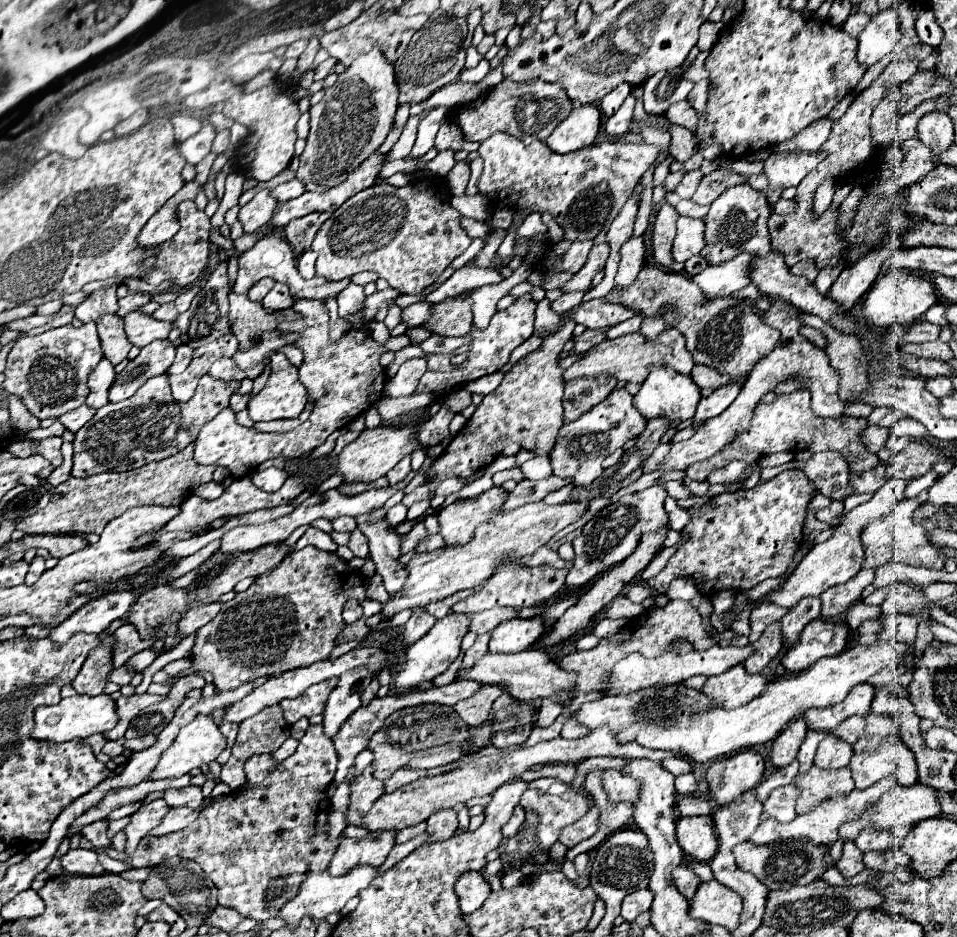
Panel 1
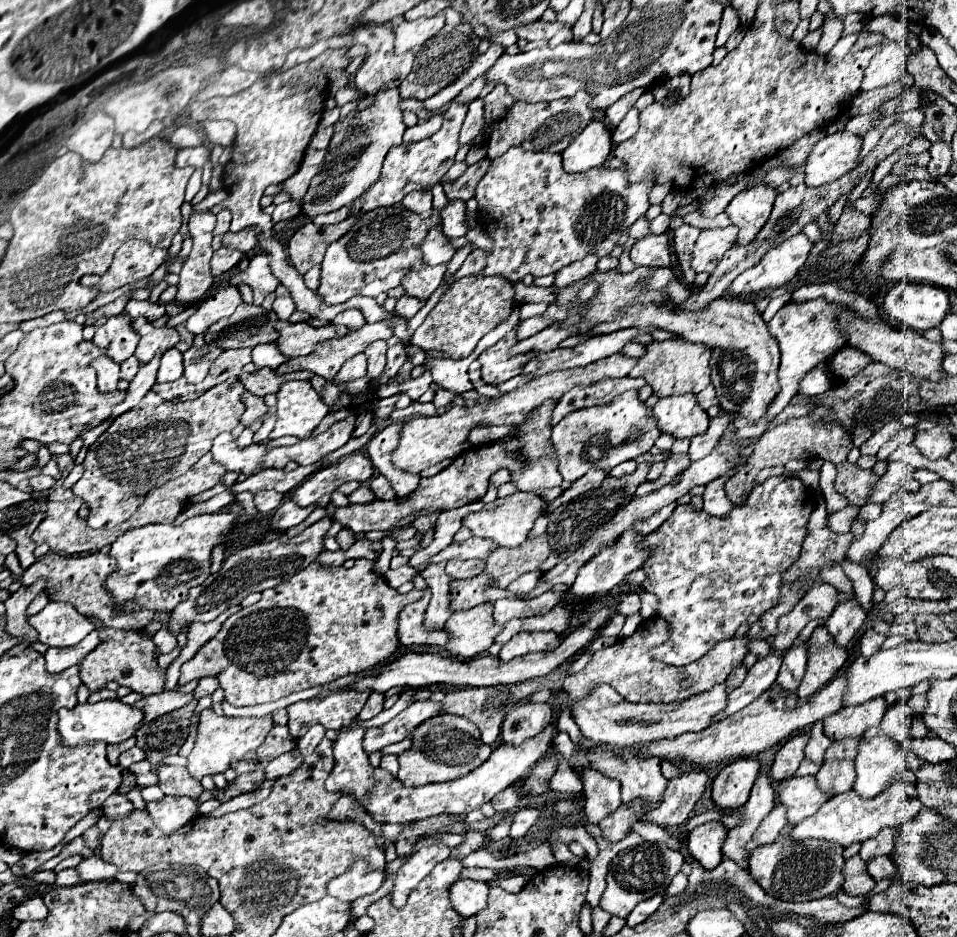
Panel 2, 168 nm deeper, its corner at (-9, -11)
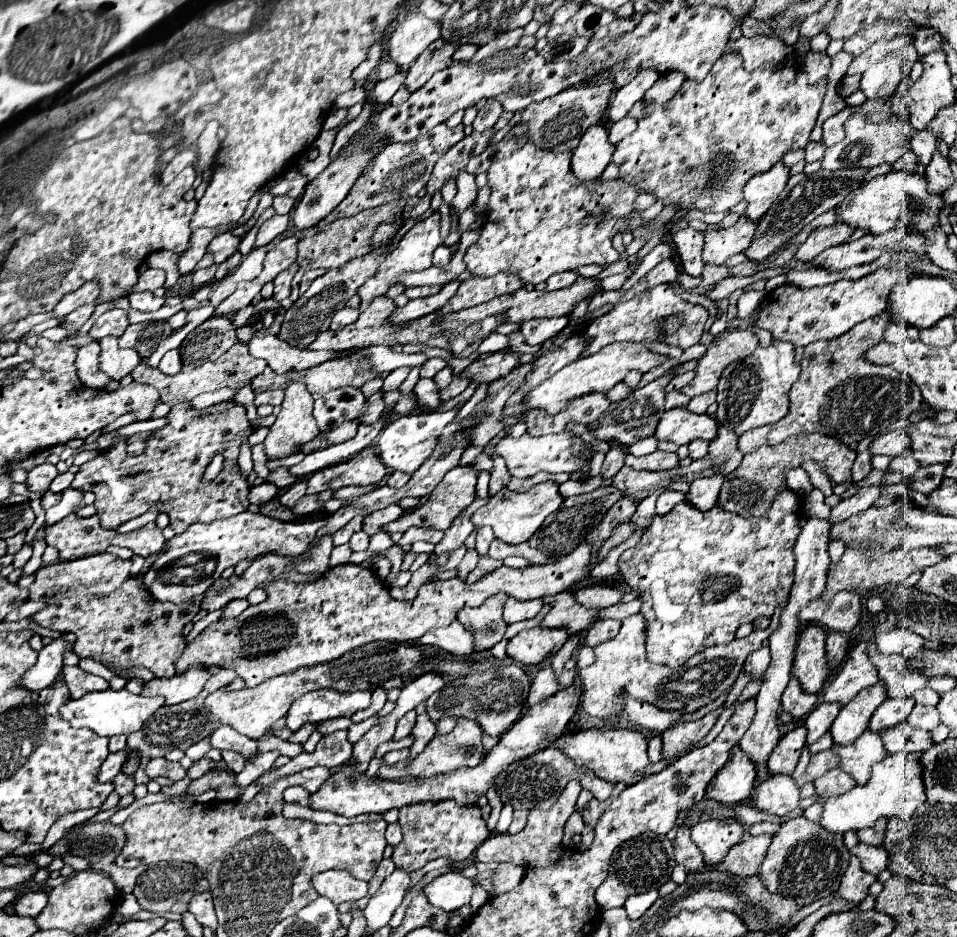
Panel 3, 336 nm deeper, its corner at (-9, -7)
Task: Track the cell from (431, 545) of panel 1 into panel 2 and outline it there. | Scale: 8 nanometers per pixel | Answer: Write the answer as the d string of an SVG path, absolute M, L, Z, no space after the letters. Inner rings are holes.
M451 559L447 563L447 573L453 579L467 579L475 577L485 571L485 561L461 561L461 559Z

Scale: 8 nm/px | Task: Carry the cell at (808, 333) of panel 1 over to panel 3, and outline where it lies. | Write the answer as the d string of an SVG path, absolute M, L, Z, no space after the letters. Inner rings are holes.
M879 341L879 343L875 343L871 349L867 349L863 353L863 357L869 363L875 363L875 365L889 365L891 355L893 355L893 345L887 343L887 341Z

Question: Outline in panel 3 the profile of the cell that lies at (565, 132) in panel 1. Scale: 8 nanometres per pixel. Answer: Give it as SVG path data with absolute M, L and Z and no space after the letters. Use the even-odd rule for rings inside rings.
M603 123L591 125L579 145L573 149L571 171L577 179L597 179L613 157L615 147L607 139L607 129Z

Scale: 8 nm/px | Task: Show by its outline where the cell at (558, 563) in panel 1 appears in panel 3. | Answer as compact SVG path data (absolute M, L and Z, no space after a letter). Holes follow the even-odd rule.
M665 491L665 493L661 493L659 495L659 499L657 499L657 515L665 515L665 513L669 513L677 503L681 503L685 499L685 495L683 493L679 493L679 491Z

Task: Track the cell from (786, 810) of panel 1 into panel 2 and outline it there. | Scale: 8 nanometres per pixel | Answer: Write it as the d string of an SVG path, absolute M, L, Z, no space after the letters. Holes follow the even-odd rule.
M775 805L773 811L761 821L761 827L755 831L753 839L749 841L749 847L747 847L747 855L745 855L745 869L747 869L747 861L749 861L749 855L755 847L759 845L765 845L765 843L773 843L779 833L783 831L783 827L787 825L787 813L785 813L785 807L783 805Z

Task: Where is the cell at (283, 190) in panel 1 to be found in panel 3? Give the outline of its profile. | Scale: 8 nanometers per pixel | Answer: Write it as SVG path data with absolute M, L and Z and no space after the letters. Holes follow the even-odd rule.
M273 215L271 219L267 219L257 233L255 247L261 247L261 245L267 245L269 241L273 241L277 235L281 235L287 229L287 223L289 223L289 215Z

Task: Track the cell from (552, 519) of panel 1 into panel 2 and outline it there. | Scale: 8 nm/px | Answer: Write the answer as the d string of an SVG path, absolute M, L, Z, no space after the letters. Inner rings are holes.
M547 533L537 539L527 539L515 549L497 549L487 557L485 573L491 573L497 579L497 587L507 587L519 575L527 571L537 571L539 565L549 557L549 539Z

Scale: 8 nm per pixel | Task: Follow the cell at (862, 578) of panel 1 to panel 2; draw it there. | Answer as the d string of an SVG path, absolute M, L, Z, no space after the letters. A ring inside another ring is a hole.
M843 601L841 607L837 607L833 615L825 621L825 629L833 635L839 647L845 647L853 639L853 635L859 631L865 619L867 615L857 601Z

